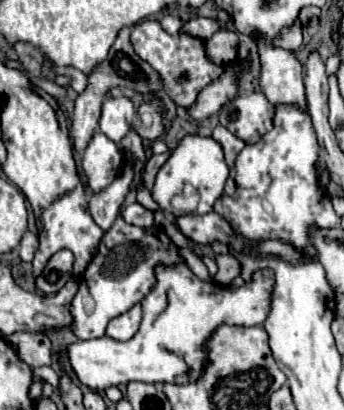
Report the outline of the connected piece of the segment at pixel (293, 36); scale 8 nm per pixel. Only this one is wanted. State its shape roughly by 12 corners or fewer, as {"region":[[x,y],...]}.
{"region":[[292,24],[272,40],[286,50],[302,46],[302,26]]}

